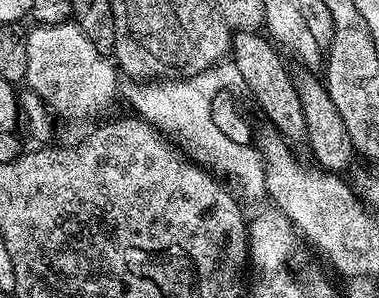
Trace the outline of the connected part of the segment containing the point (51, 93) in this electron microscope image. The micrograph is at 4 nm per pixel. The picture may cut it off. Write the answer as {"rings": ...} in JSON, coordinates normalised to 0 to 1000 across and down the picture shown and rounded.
{"rings":[[[190,70],[132,91],[90,87],[84,101],[66,121],[71,245],[63,289],[90,305],[148,396],[153,386],[182,413],[224,413],[282,369],[309,319],[314,238],[251,164],[251,151],[240,151],[240,138],[230,138],[230,111]]]}

